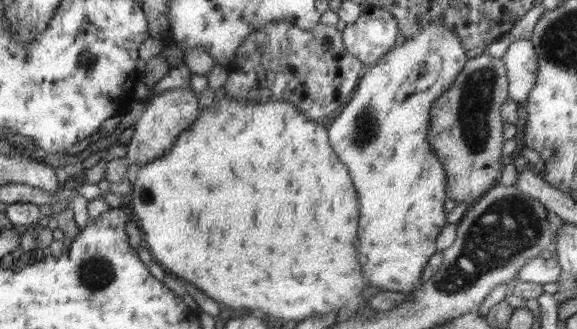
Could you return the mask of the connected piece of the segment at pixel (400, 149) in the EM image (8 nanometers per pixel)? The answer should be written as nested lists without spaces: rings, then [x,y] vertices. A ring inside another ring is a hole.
[[[440,21],[429,23],[413,39],[393,46],[381,62],[368,68],[354,97],[329,125],[331,143],[335,143],[339,159],[351,167],[355,187],[359,187],[363,211],[363,219],[359,219],[359,259],[371,287],[412,294],[421,287],[422,271],[436,254],[435,239],[447,223],[443,207],[447,199],[447,178],[445,164],[431,147],[430,113],[439,95],[445,93],[462,73],[467,63],[467,50],[462,37],[453,29],[444,27]]]

